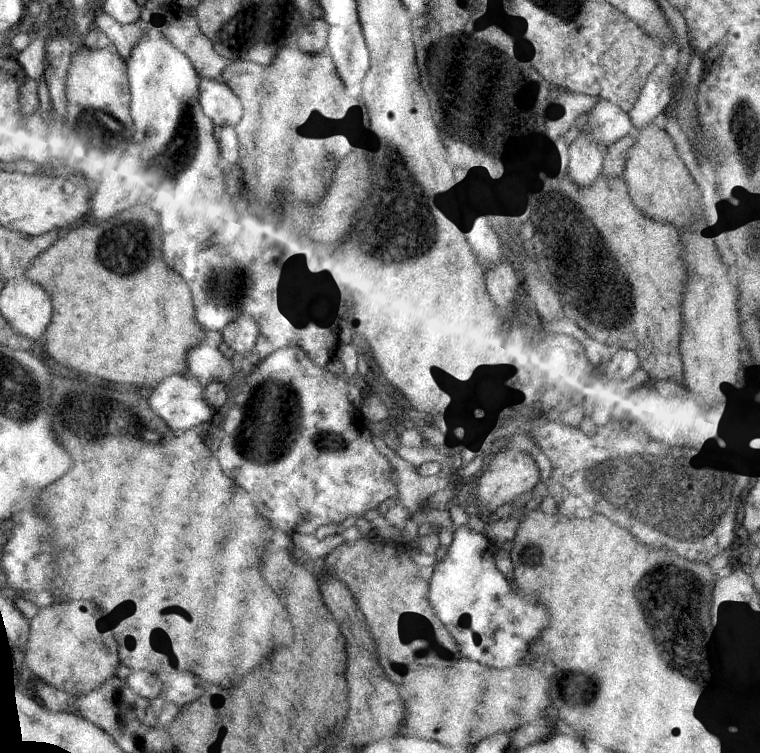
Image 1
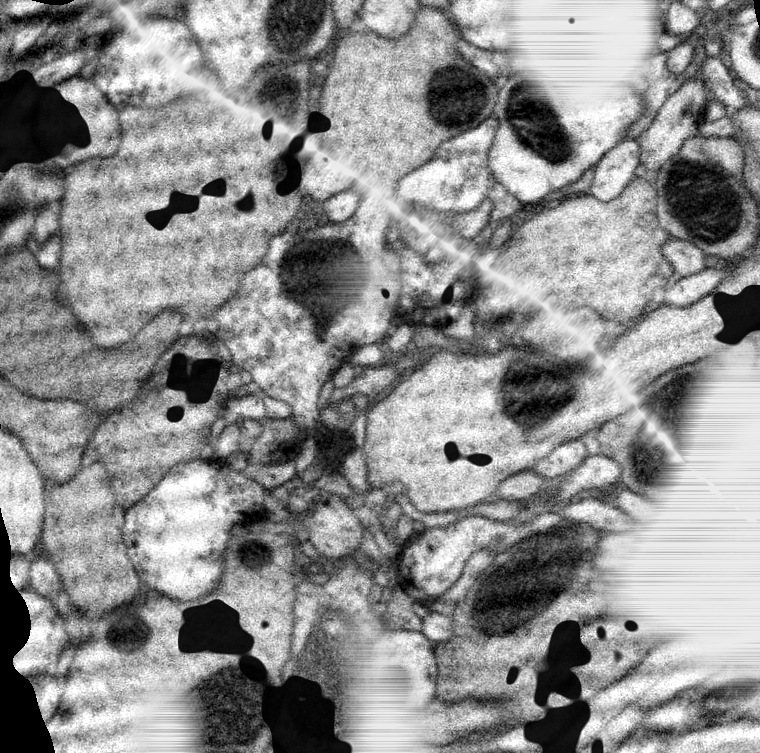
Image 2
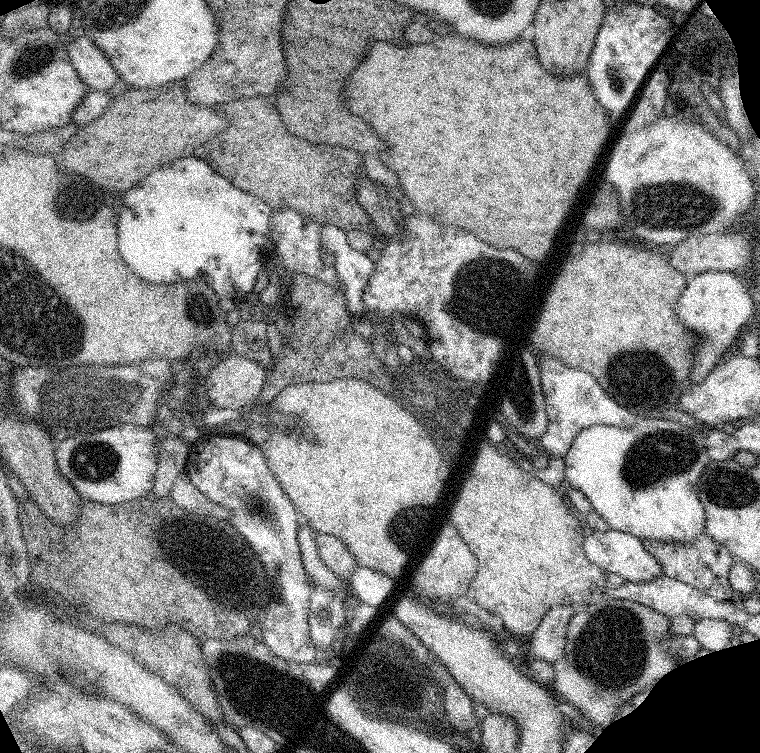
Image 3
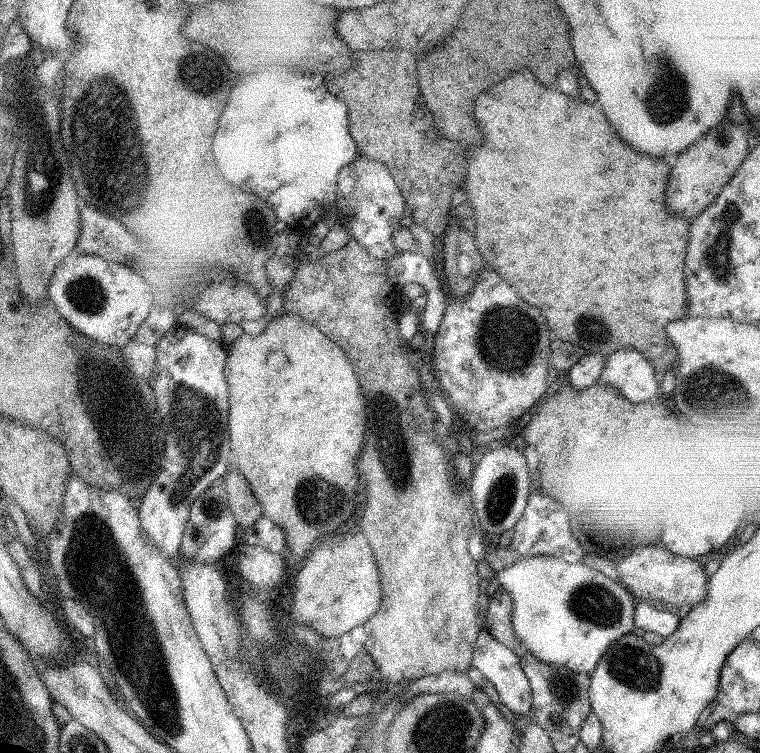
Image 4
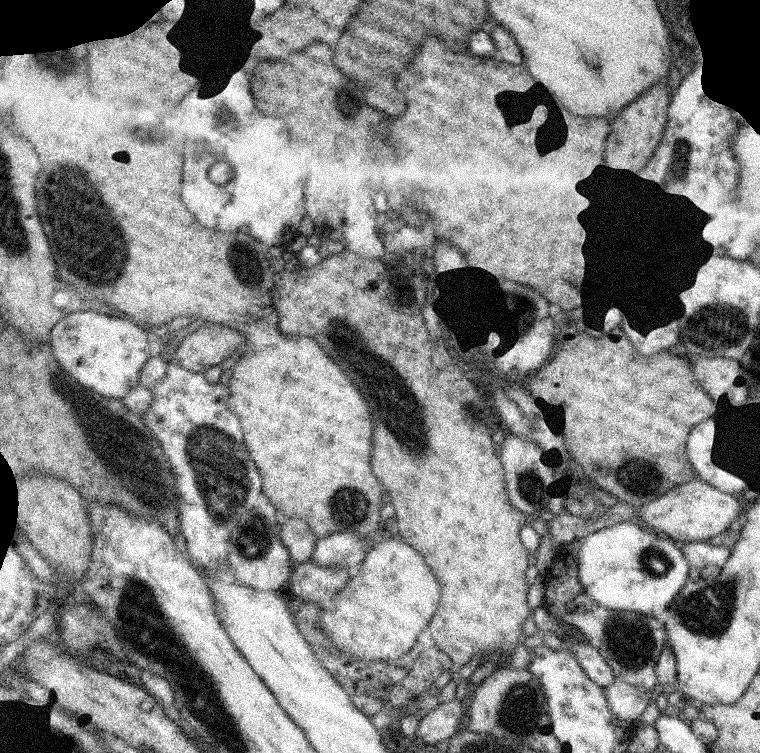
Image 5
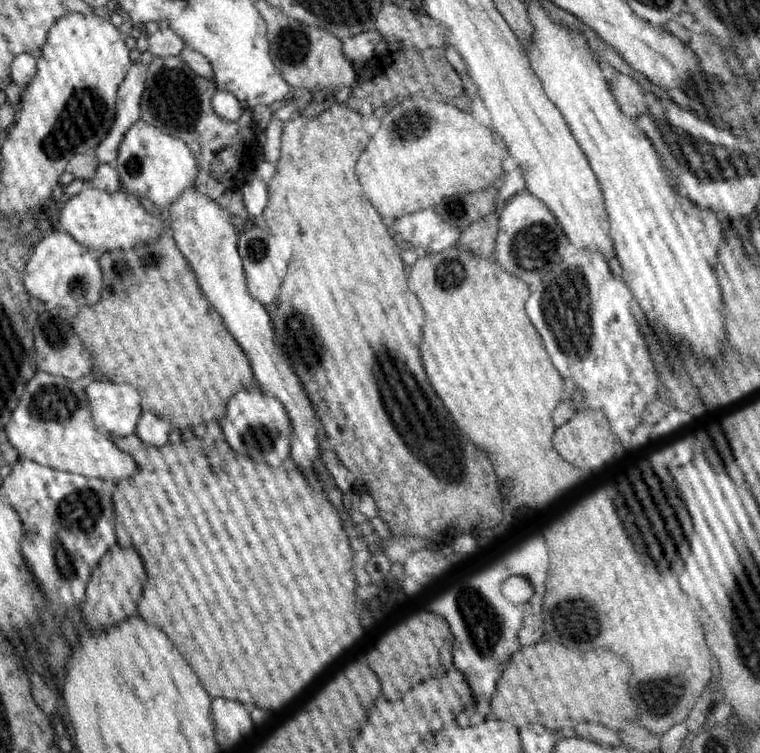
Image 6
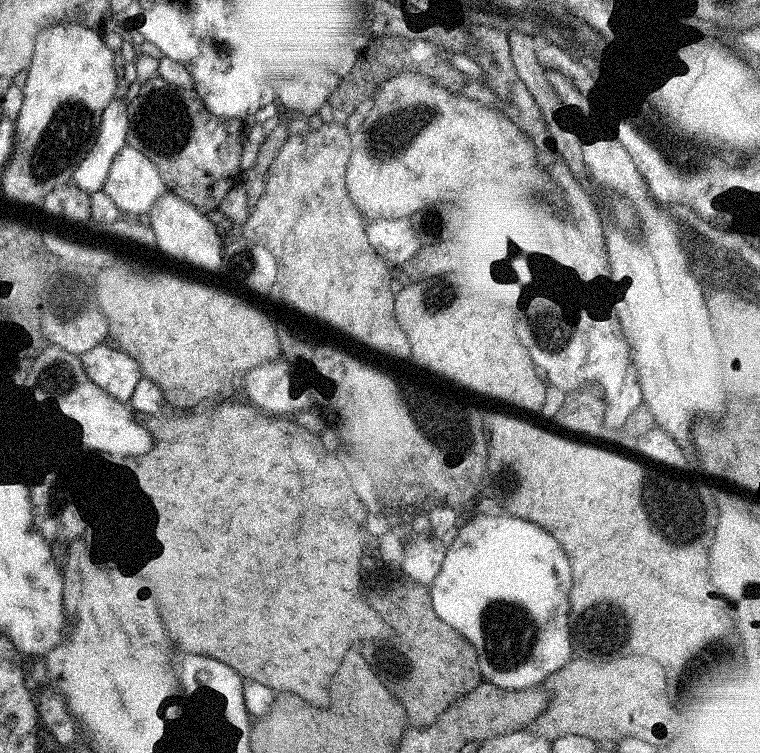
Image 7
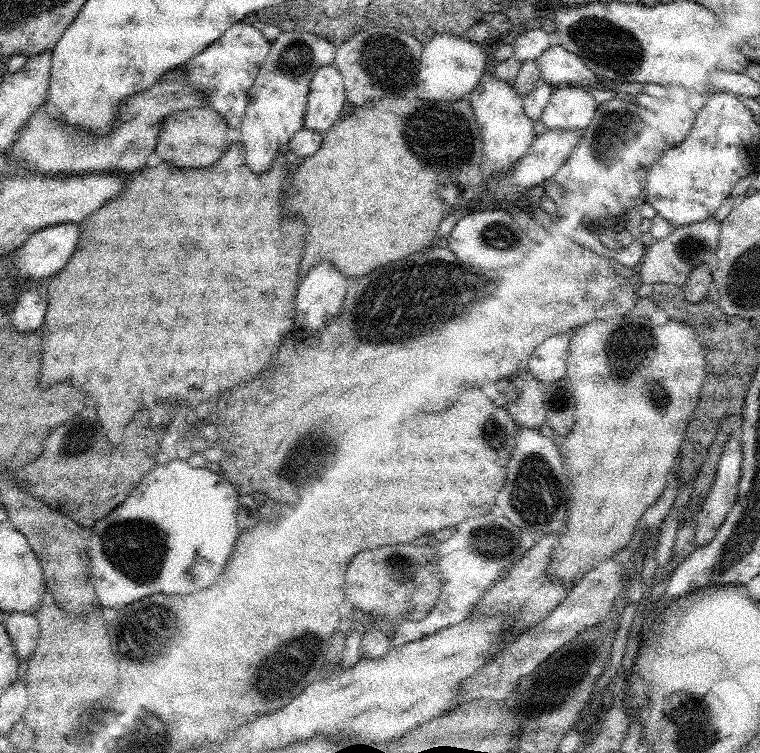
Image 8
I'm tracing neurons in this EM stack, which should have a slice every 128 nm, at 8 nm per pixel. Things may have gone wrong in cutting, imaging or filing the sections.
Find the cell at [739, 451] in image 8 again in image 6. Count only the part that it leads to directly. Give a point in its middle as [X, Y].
[632, 99]

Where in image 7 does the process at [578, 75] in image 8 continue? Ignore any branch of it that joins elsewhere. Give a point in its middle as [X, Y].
[92, 174]

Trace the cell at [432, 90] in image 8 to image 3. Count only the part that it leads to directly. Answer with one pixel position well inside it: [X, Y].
[715, 305]

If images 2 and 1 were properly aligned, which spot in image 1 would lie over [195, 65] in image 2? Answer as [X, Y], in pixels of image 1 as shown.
[52, 495]

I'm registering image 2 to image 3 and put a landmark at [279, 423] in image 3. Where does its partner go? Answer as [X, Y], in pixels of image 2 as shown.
[397, 503]

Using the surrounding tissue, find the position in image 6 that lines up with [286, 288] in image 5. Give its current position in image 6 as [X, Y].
[492, 504]

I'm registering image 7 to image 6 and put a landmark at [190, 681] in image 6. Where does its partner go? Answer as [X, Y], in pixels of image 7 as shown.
[173, 643]

